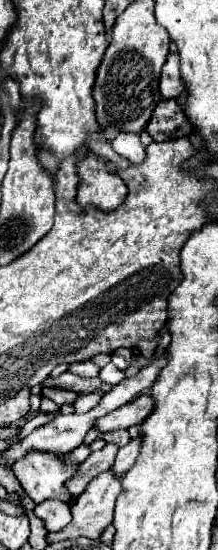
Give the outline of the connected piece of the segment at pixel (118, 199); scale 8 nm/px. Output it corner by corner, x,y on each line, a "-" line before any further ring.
90,148
86,150
86,156
76,162
76,174
80,178
76,204
82,208
94,206
102,212
112,212
126,200
128,188
116,172
108,170
104,156
94,154

